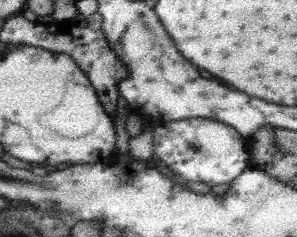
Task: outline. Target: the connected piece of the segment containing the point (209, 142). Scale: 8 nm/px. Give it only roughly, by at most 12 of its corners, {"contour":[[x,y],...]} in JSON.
{"contour":[[205,118],[159,122],[154,156],[188,182],[227,184],[245,139]]}

